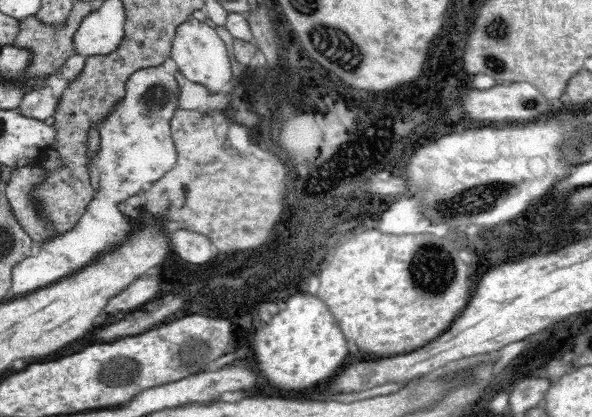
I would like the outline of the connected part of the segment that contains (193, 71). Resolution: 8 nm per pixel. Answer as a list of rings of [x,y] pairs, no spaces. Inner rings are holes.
[[[189,17],[180,23],[176,27],[169,56],[176,62],[178,71],[181,71],[187,79],[206,85],[213,95],[218,96],[225,83],[231,81],[231,65],[227,47],[217,35],[216,29],[212,29],[207,22]]]

